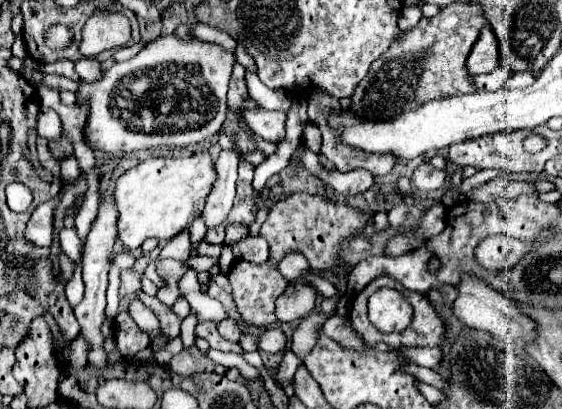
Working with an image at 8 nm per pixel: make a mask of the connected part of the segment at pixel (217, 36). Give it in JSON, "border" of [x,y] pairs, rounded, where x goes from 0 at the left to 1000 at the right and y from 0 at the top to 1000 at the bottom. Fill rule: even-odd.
{"border":[[[354,59],[351,68],[340,73],[340,83],[343,83],[347,93],[393,108],[393,112],[400,112],[400,122],[418,122],[418,108],[422,108],[404,78],[386,73],[386,68],[379,68],[379,64],[368,64],[368,59]]]}

